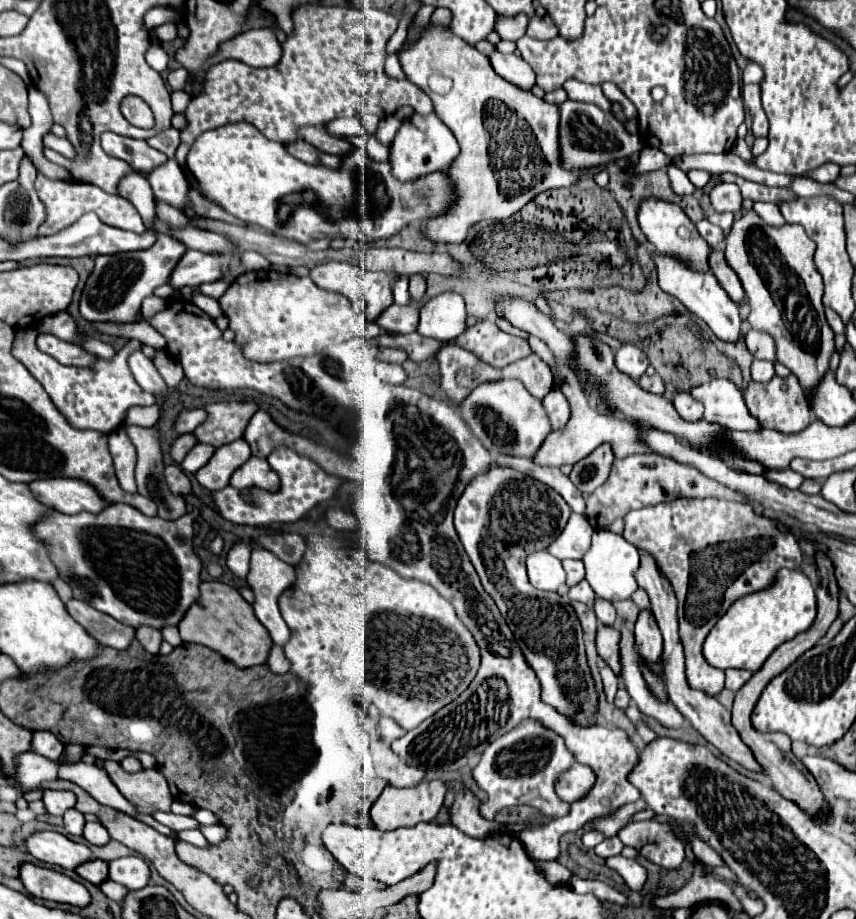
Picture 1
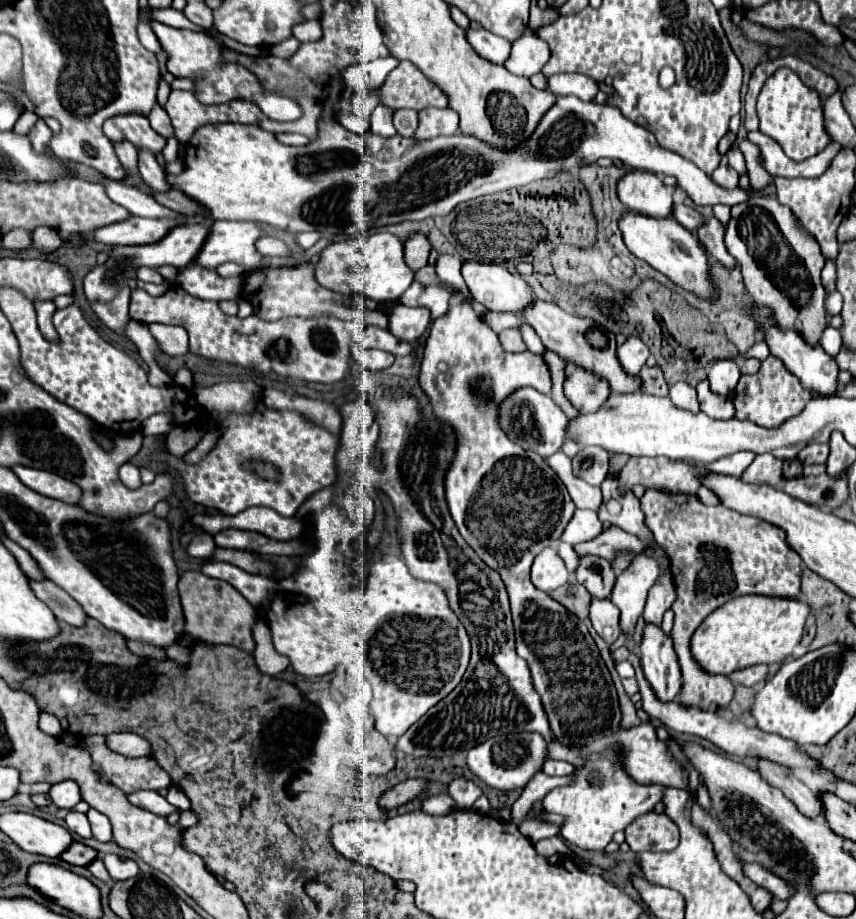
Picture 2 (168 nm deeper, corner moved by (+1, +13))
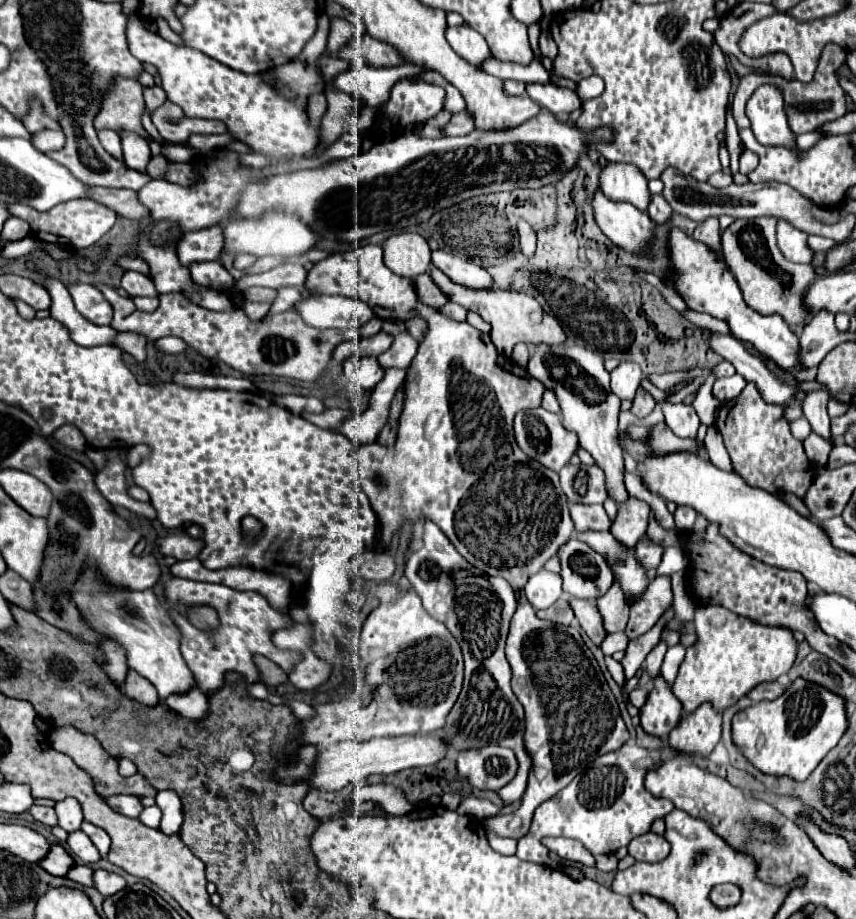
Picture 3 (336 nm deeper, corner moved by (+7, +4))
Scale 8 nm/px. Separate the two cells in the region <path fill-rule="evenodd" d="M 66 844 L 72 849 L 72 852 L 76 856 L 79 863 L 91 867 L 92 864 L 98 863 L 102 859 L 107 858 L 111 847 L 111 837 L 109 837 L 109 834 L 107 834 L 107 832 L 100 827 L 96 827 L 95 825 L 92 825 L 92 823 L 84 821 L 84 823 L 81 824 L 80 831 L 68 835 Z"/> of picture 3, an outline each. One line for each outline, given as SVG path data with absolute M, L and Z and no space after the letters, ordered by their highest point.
M87 821L81 824L80 831L83 831L87 835L87 838L95 845L102 859L106 859L111 847L111 837L109 837L109 834L100 827L96 827Z
M83 831L69 834L66 844L72 849L72 852L79 863L91 867L92 864L98 863L102 860L101 854Z

